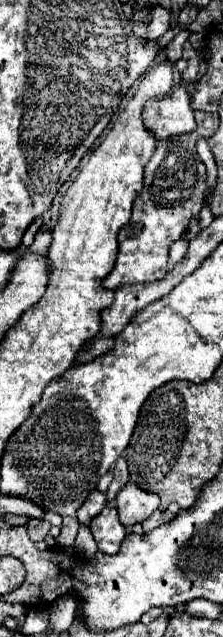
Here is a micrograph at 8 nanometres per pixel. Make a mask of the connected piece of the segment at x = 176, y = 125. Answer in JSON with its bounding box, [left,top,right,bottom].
[142,85,196,139]

